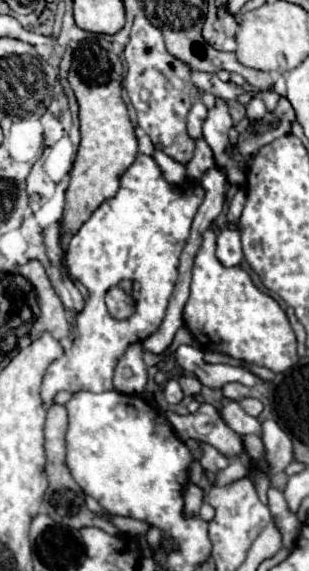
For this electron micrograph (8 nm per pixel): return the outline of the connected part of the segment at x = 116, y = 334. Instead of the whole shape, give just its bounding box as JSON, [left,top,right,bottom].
[40,154,206,402]

